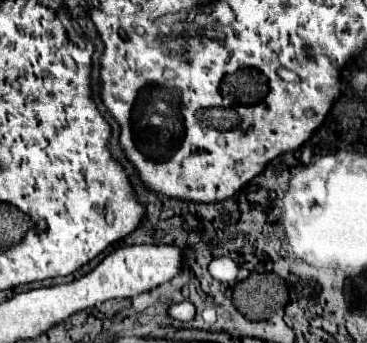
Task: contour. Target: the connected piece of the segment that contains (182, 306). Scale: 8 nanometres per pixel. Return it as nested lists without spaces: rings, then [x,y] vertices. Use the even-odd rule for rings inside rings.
[[[182,301],[182,303],[172,305],[172,307],[168,309],[168,315],[170,315],[172,319],[178,319],[178,321],[192,321],[194,315],[196,315],[196,307],[194,307],[194,303],[190,303],[190,301]]]

